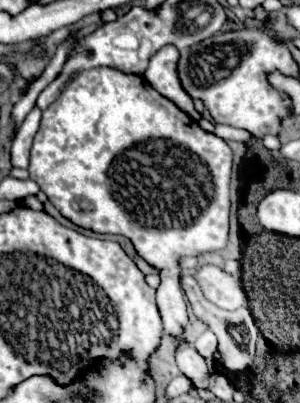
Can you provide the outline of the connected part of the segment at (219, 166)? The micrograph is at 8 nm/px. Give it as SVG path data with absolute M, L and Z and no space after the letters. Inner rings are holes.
M92 68L88 72L78 74L66 86L62 96L42 112L42 122L40 122L40 128L34 136L34 144L30 150L28 172L30 172L30 178L36 180L40 190L48 196L48 200L60 210L60 214L66 216L68 220L72 220L76 226L98 232L98 234L120 234L120 236L126 236L132 240L136 252L152 268L158 270L160 286L156 290L156 302L158 302L158 310L160 310L162 322L164 322L164 330L170 334L180 334L182 326L188 320L186 304L184 304L184 290L180 286L180 278L182 278L180 260L184 256L200 256L204 252L218 252L226 246L226 242L228 242L228 214L230 214L230 168L232 168L232 150L228 148L228 144L222 138L218 138L210 132L204 132L194 118L190 118L174 102L164 98L160 92L156 92L144 78L124 74L114 68Z

